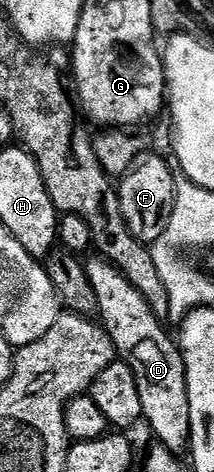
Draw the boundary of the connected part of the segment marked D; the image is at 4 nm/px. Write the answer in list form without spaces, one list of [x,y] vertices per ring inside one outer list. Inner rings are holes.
[[[101,258],[87,259],[85,261],[86,273],[92,282],[92,290],[96,290],[96,302],[98,303],[98,316],[106,333],[112,338],[115,353],[128,366],[132,366],[132,374],[136,374],[136,386],[140,390],[140,406],[142,407],[142,420],[150,427],[153,439],[157,443],[175,454],[182,454],[190,447],[190,427],[192,426],[192,414],[188,402],[188,378],[186,377],[186,363],[182,357],[182,349],[172,337],[166,333],[166,328],[160,317],[148,306],[144,294],[128,282],[115,264]]]

